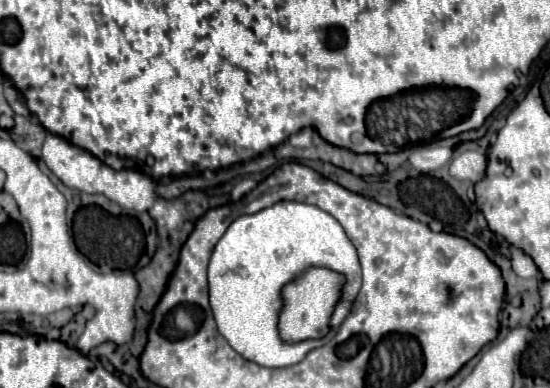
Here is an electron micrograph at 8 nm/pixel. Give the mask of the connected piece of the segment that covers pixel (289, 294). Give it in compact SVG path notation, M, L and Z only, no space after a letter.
M311 268L301 278L285 286L283 298L285 306L279 316L279 330L285 342L299 342L301 338L319 338L327 332L327 322L333 312L333 306L339 298L339 288L342 288L345 278L327 268Z

